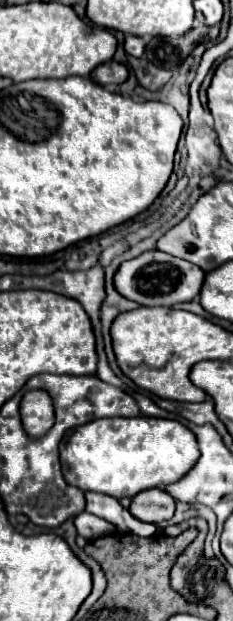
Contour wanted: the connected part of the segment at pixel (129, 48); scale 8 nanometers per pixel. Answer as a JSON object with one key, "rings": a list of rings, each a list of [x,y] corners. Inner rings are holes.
{"rings":[[[126,36],[126,42],[124,42],[126,54],[140,58],[144,54],[144,46],[146,46],[144,38],[140,38],[140,36]]]}

